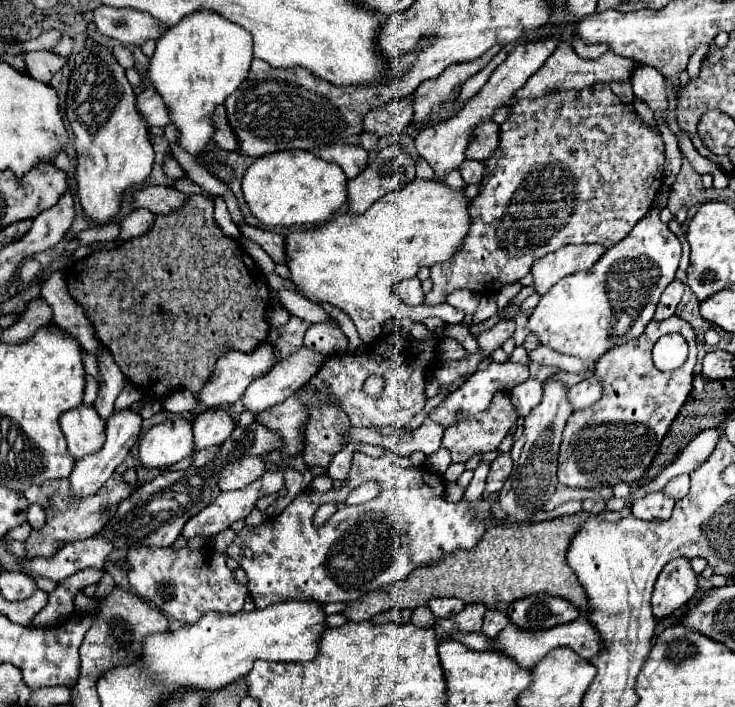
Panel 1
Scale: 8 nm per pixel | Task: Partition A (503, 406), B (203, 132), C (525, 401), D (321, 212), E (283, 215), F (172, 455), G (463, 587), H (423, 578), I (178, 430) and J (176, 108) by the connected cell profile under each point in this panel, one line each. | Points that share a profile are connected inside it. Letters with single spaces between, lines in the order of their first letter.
A
B J
C
D E
F I
G H

